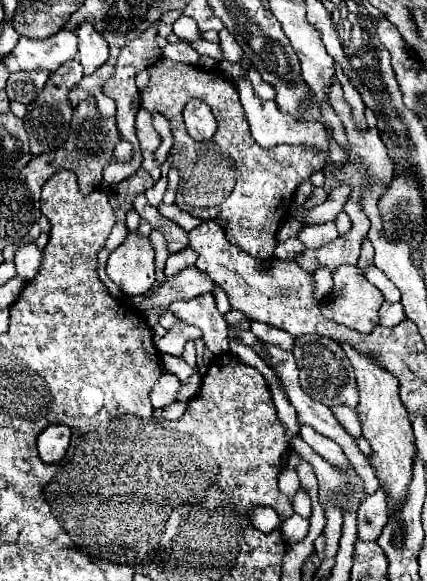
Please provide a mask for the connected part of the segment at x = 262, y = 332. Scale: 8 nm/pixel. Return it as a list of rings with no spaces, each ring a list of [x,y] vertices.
[[[253,322],[250,330],[259,340],[266,342],[266,344],[276,344],[282,350],[292,350],[294,348],[296,338],[292,334],[280,330],[280,328],[274,328],[270,324]]]

